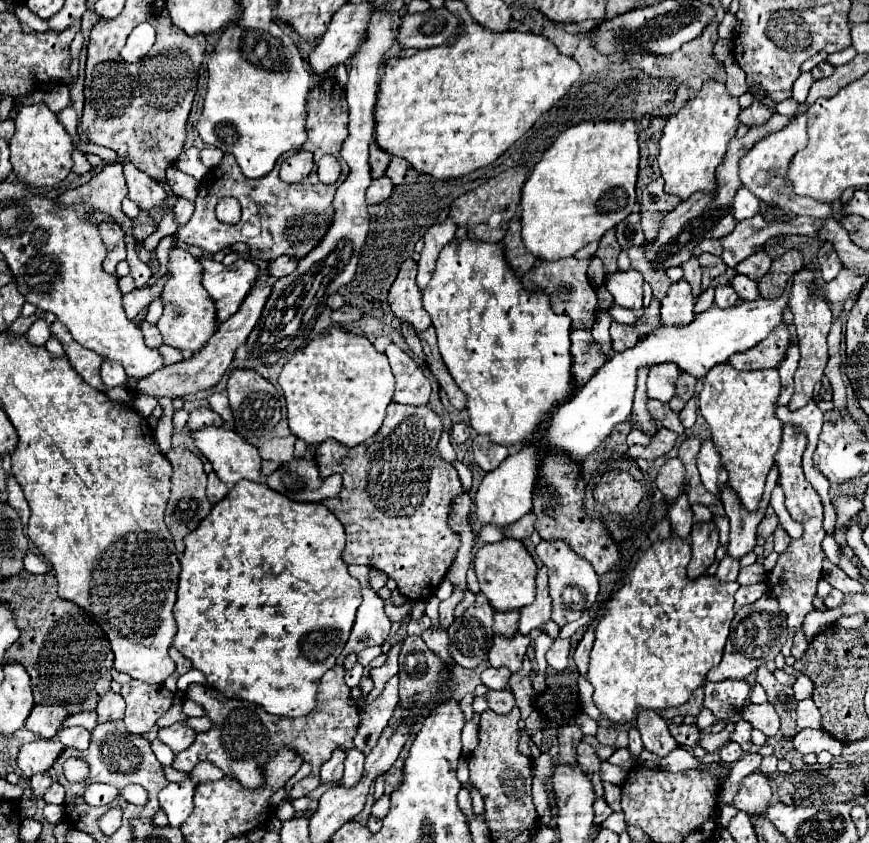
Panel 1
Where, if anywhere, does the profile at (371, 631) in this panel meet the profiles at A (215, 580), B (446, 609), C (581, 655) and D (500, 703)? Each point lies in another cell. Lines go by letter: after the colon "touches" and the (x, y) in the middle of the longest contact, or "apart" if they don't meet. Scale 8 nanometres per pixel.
A: touches (358, 606)
B: apart
C: apart
D: apart

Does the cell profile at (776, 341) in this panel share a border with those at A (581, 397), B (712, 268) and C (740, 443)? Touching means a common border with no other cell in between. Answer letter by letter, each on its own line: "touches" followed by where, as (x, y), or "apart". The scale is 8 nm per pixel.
A: touches (757, 343)
B: apart
C: touches (749, 370)

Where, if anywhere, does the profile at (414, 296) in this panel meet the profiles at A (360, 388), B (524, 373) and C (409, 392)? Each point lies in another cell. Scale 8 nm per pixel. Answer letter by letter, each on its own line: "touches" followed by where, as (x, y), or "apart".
A: apart
B: touches (425, 309)
C: apart

